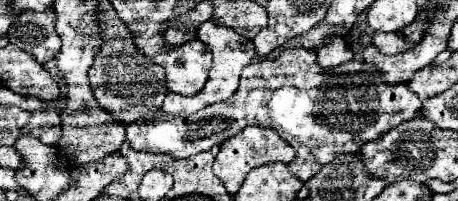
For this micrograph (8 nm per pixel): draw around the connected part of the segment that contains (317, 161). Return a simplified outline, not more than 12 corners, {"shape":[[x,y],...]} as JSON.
{"shape":[[291,48],[245,66],[193,116],[127,126],[137,152],[189,158],[249,124],[297,150],[307,182],[413,120],[371,64],[321,70]]}

